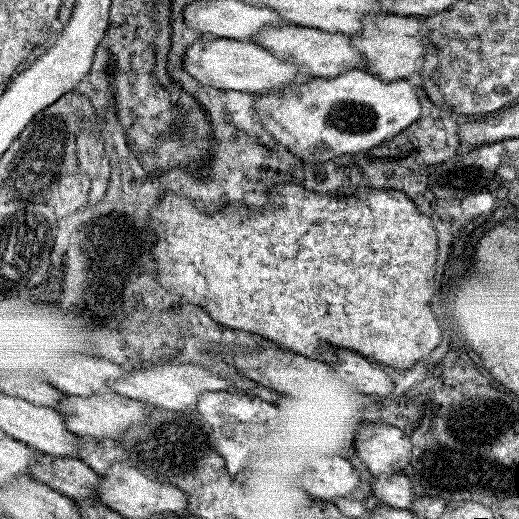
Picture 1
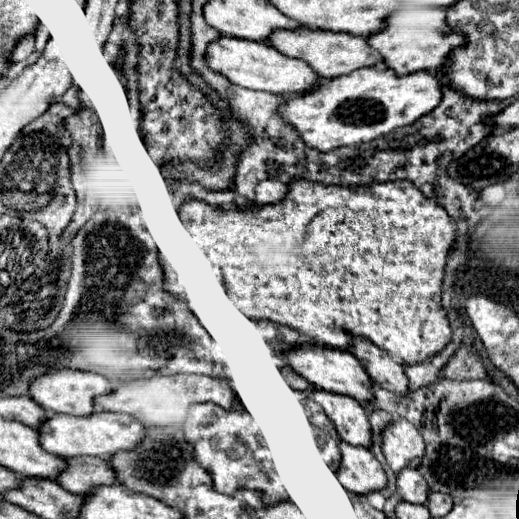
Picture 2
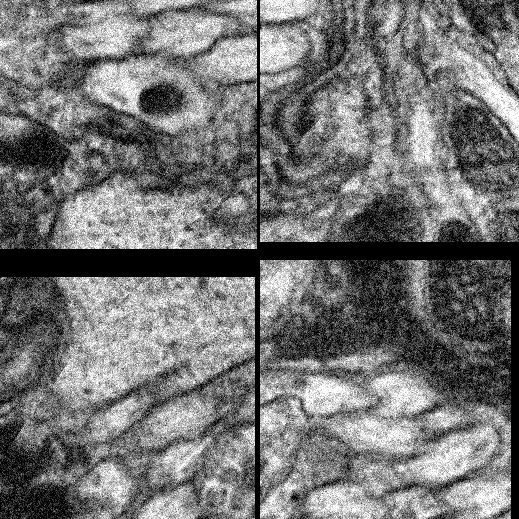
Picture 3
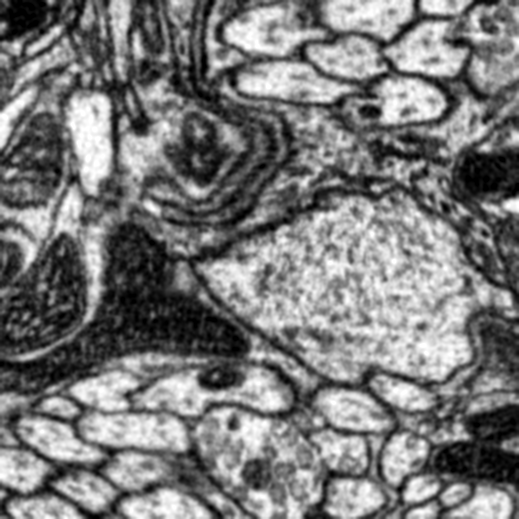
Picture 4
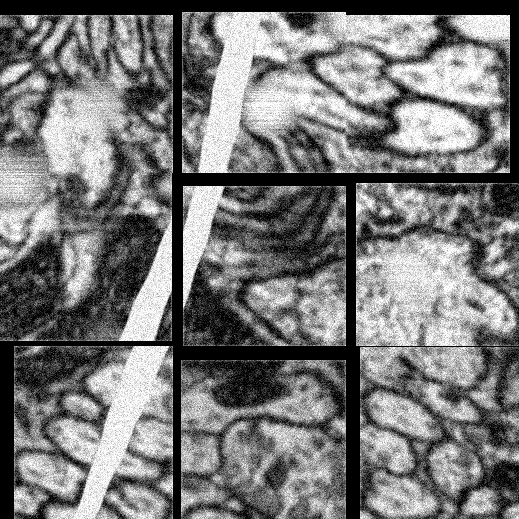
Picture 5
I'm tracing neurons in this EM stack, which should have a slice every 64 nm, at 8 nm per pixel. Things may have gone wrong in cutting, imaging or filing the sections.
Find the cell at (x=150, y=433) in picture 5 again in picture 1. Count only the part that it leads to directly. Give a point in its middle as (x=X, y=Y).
(x=104, y=415)

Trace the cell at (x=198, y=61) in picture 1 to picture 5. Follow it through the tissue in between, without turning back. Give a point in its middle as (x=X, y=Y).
(x=309, y=96)

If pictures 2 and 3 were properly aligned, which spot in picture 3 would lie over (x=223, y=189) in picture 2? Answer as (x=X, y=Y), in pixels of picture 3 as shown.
(x=293, y=186)

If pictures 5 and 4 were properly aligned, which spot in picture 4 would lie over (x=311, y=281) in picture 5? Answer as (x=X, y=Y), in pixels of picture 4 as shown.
(x=271, y=252)

